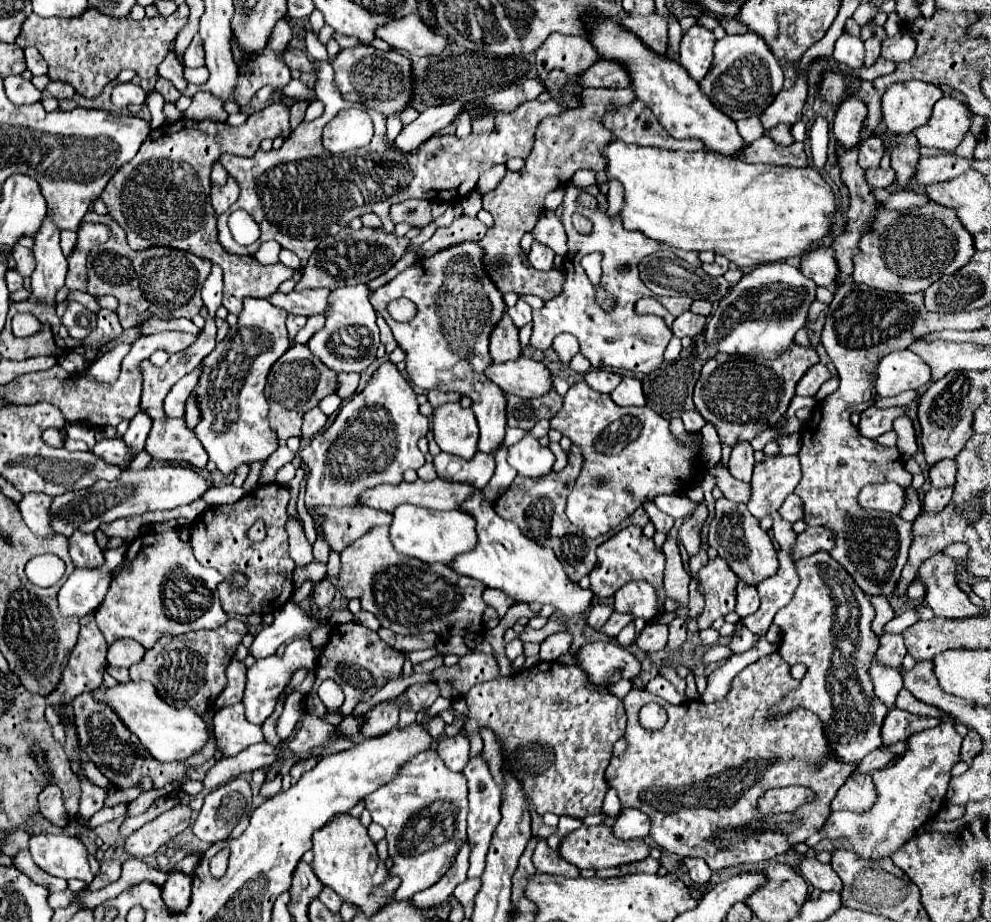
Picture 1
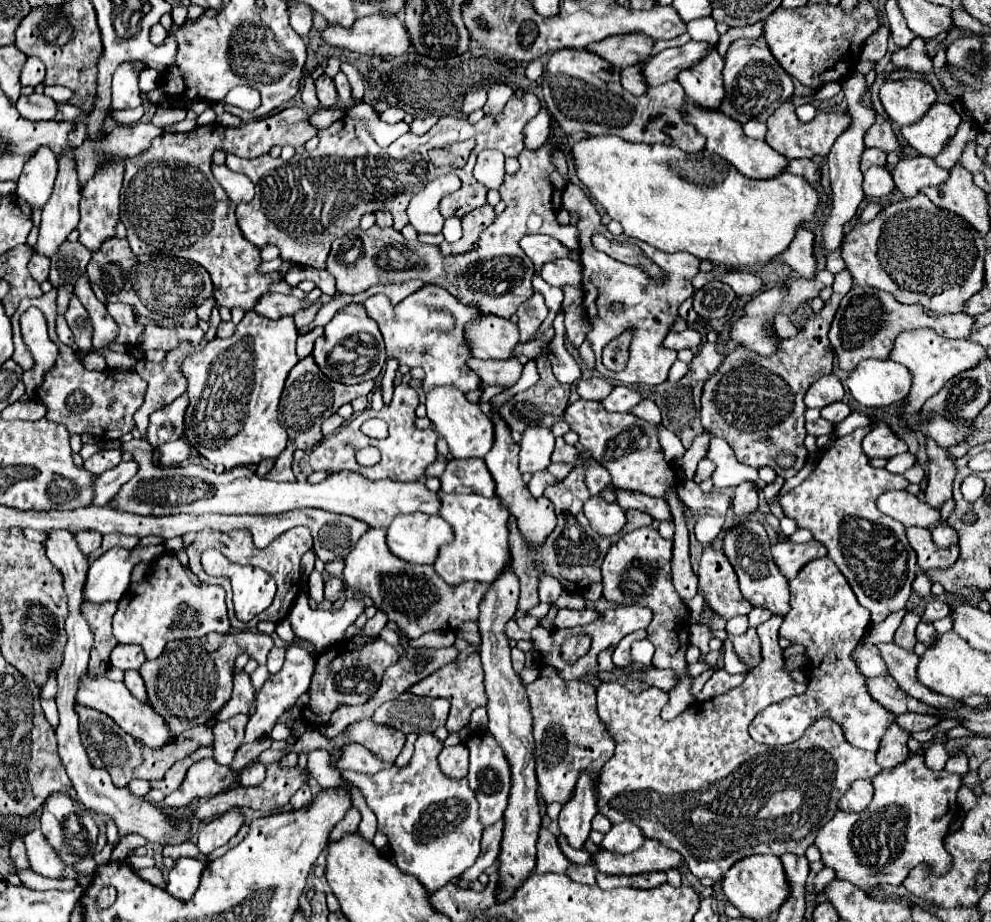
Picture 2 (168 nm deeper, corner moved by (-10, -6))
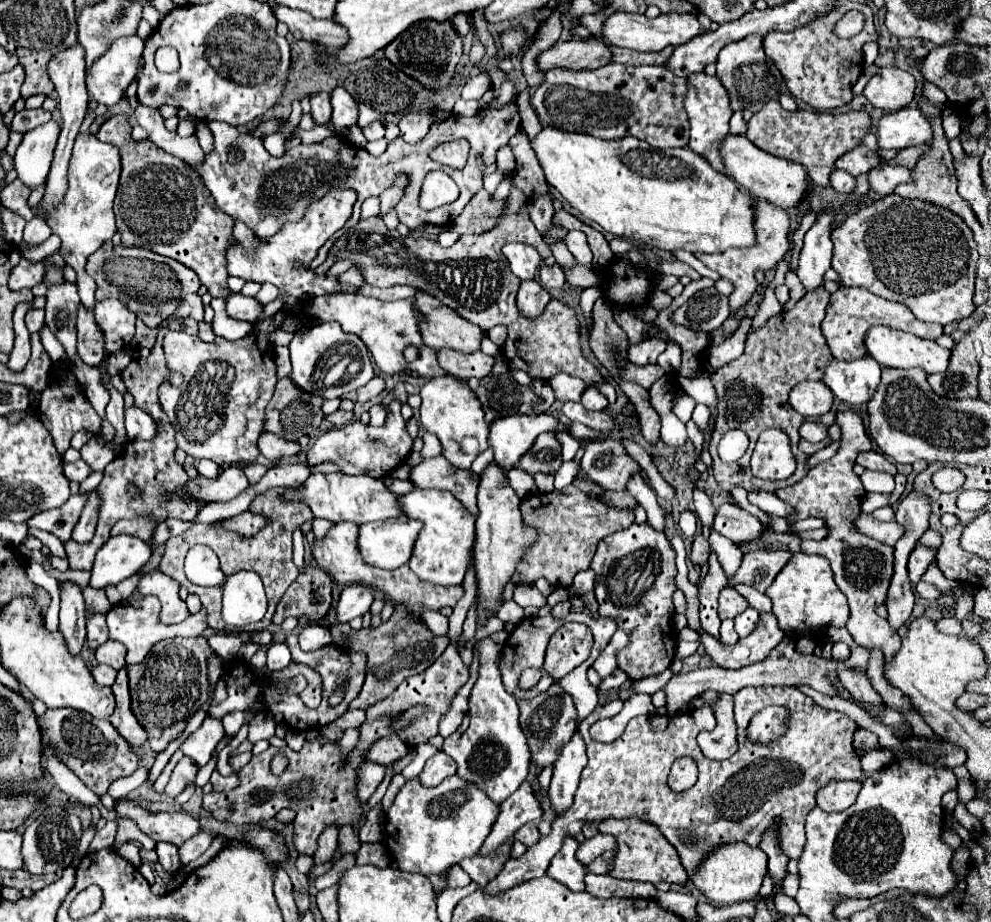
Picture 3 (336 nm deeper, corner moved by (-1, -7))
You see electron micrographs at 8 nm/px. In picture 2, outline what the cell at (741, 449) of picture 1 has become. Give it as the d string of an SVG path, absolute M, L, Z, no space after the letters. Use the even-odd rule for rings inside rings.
M742 483L736 487L736 495L732 499L734 515L750 515L758 509L758 489L752 483Z

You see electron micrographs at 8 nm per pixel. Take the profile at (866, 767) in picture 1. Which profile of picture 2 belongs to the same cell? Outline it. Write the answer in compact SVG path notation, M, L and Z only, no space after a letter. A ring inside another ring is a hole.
M894 721L890 725L890 729L884 733L882 745L878 747L878 753L876 753L878 765L882 769L892 769L898 763L902 763L910 755L908 747L906 747L908 739L910 739L910 735L904 729L900 729L900 725Z

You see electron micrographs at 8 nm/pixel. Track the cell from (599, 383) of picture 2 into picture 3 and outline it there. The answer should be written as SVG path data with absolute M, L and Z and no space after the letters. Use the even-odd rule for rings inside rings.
M557 374L549 380L549 384L555 390L555 398L561 400L561 402L567 402L567 400L579 402L585 388L587 388L587 384L581 378L575 378L575 376L569 376L569 374Z

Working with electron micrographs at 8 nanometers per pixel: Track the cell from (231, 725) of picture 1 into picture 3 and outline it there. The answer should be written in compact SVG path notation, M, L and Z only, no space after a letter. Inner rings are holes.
M207 716L203 724L181 744L181 750L185 756L189 756L197 766L205 766L211 758L211 752L225 736L223 722L217 718Z

